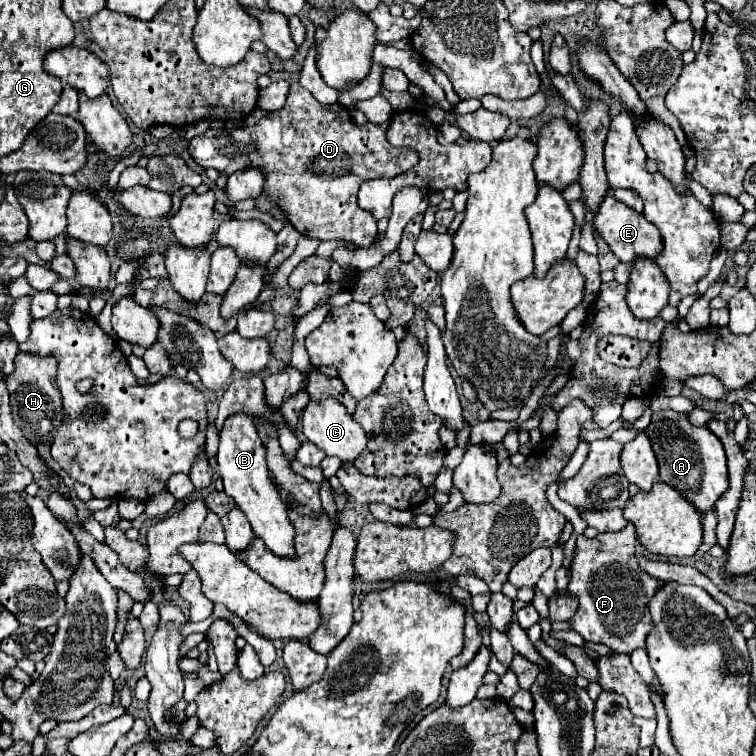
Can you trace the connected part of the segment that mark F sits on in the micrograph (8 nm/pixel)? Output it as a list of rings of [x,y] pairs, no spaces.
[[[627,524],[619,532],[597,534],[595,538],[579,534],[575,558],[571,562],[571,580],[567,592],[579,600],[579,608],[569,620],[571,630],[589,642],[609,646],[615,654],[631,654],[637,648],[645,648],[645,638],[653,630],[649,600],[665,584],[663,580],[657,580],[639,568],[635,546],[637,538],[633,524]]]

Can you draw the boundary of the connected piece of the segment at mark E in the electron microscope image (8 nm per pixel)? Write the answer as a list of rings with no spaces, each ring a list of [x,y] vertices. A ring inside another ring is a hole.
[[[607,196],[603,200],[603,206],[599,206],[599,210],[595,214],[595,230],[601,234],[601,238],[609,244],[609,248],[621,262],[635,262],[641,256],[655,260],[659,256],[659,252],[663,250],[663,240],[661,240],[659,228],[655,224],[647,222],[643,214],[631,210],[629,206],[615,200],[613,196]]]

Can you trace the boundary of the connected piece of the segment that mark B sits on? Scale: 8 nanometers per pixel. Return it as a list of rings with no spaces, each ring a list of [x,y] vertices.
[[[231,414],[219,432],[219,474],[225,484],[225,492],[237,502],[237,508],[247,516],[251,528],[263,544],[279,558],[295,558],[295,528],[287,516],[287,504],[281,500],[275,484],[267,474],[265,448],[257,434],[253,416]]]

